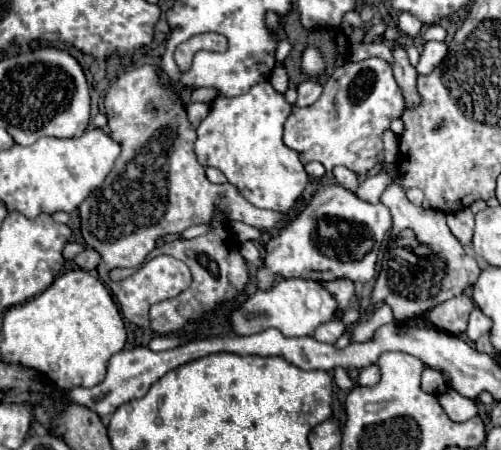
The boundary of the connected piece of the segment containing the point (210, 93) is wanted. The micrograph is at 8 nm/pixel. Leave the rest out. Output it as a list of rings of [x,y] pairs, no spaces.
[[[197,88],[192,93],[191,100],[185,104],[185,108],[187,108],[191,103],[194,102],[212,102],[218,95],[217,90],[213,88]]]

